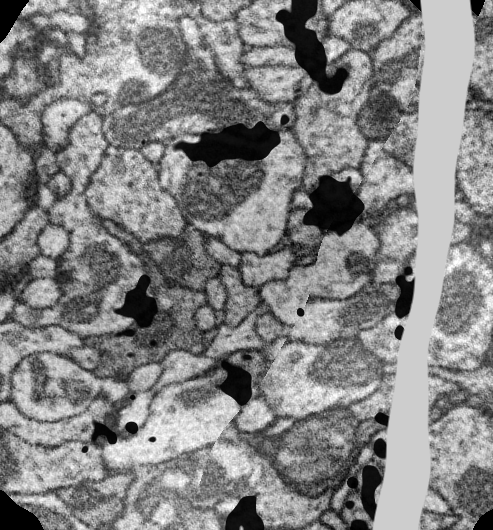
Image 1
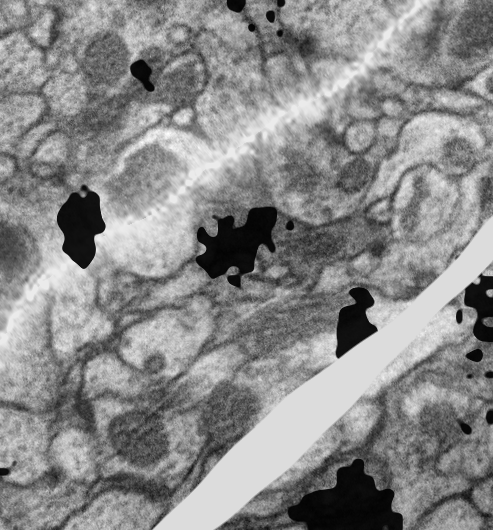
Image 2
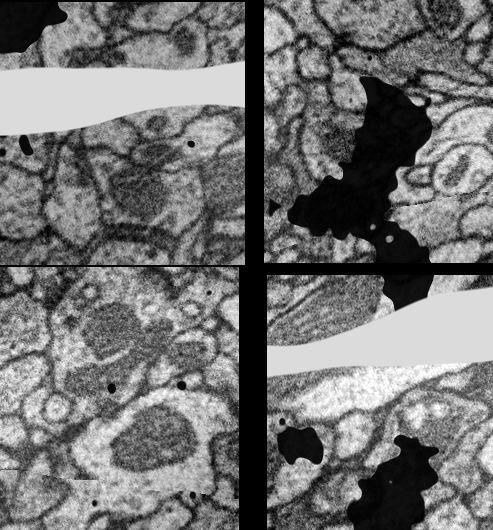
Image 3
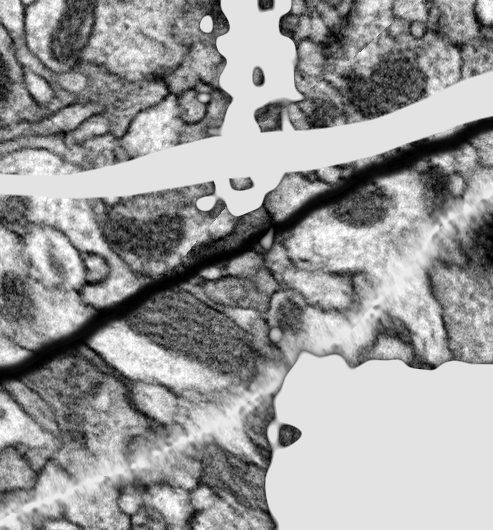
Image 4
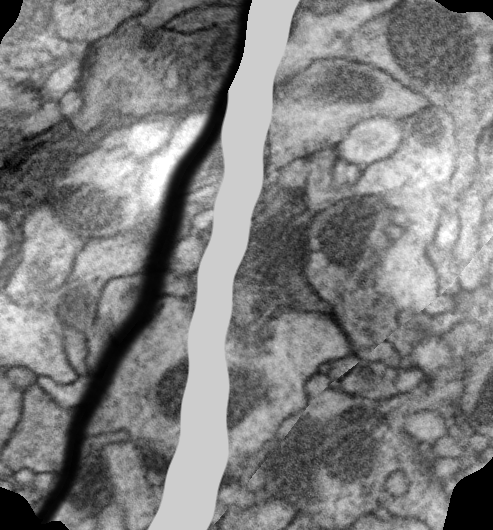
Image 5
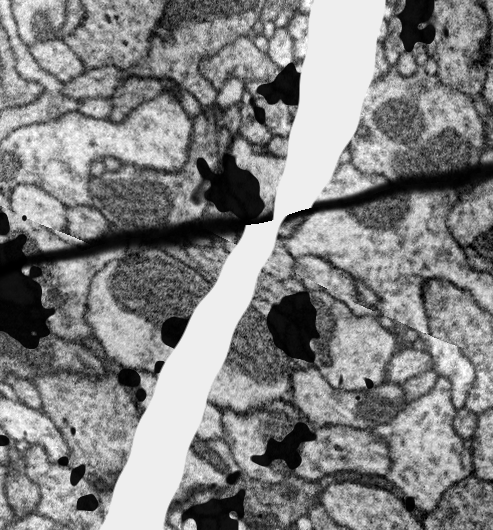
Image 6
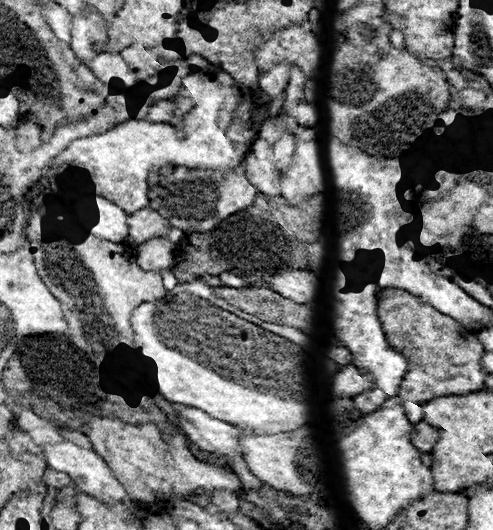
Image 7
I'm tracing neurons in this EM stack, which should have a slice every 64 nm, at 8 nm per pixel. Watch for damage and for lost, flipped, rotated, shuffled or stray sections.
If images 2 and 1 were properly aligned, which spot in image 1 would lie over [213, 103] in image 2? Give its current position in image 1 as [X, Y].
[127, 164]

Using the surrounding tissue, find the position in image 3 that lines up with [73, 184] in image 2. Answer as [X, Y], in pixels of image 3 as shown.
[82, 441]

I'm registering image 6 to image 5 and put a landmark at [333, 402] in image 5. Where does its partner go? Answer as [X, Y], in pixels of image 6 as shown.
[360, 154]

